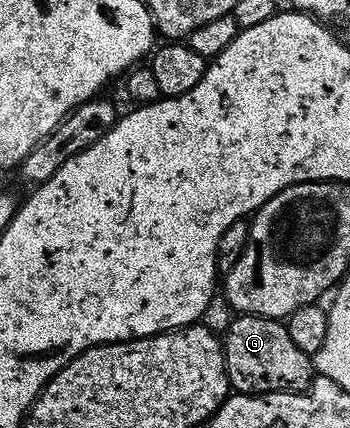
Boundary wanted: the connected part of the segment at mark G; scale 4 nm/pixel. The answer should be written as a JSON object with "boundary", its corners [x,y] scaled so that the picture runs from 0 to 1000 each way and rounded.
{"boundary":[[[680,736],[666,743],[657,771],[640,778],[640,822],[646,829],[646,869],[657,876],[660,902],[691,923],[746,923],[754,918],[803,918],[837,911],[866,890],[883,893],[900,879],[903,853],[889,834],[869,829],[846,801],[834,801],[826,766],[806,750],[771,750],[760,741],[706,741]]]}

